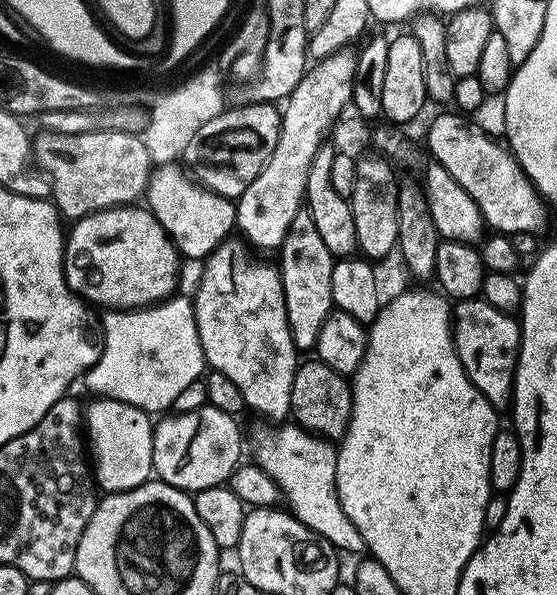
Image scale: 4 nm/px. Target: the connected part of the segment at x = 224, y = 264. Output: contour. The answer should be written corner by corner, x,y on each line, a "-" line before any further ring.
235,236
228,237
205,259
207,267
199,278
199,291
193,294
195,323
206,365
216,374
229,376
237,388
241,388
244,407
253,406
269,420
283,420
291,414
291,389
297,365
295,341
287,319
283,275
278,265
254,262
246,241
238,242

